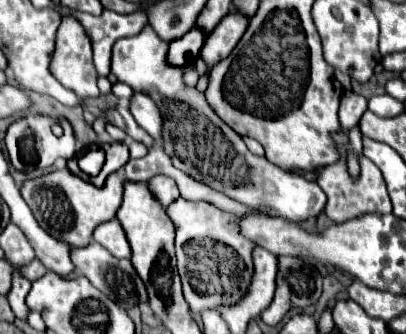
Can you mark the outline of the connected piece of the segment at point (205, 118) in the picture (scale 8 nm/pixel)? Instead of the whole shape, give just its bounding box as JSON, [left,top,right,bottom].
[111,25,327,223]

